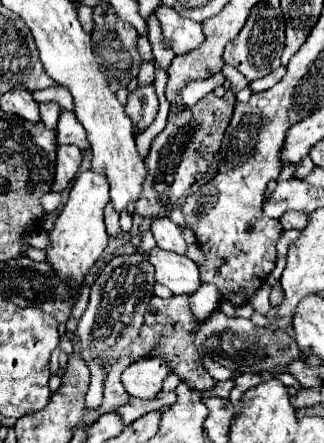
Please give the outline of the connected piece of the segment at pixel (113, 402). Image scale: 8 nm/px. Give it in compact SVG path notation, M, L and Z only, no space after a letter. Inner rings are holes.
M171 295L169 299L159 299L153 297L149 301L149 307L145 311L145 323L141 327L139 339L129 347L129 351L113 365L107 369L107 379L105 379L105 395L103 395L103 407L101 413L107 411L115 411L117 407L125 405L129 401L129 395L125 391L125 387L119 381L119 375L123 373L123 369L139 359L145 357L169 357L169 365L173 365L173 373L177 373L187 385L191 385L193 389L201 389L201 391L209 391L211 387L215 387L213 377L201 367L201 355L197 353L197 347L193 345L193 329L197 329L201 321L195 319L191 315L189 309L189 295Z

